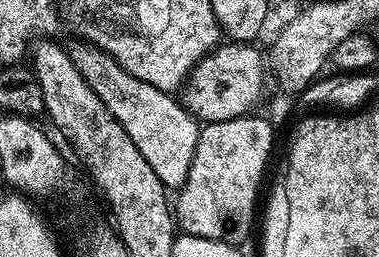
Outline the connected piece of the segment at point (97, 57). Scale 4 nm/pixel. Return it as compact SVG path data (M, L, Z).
M83 40L71 43L67 47L69 57L87 85L101 99L106 111L122 125L163 186L178 190L187 180L189 165L196 152L198 120L170 92L133 77L107 51Z

